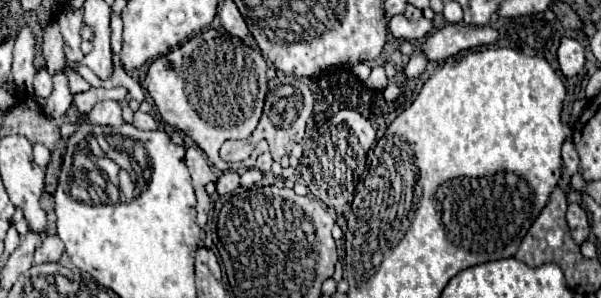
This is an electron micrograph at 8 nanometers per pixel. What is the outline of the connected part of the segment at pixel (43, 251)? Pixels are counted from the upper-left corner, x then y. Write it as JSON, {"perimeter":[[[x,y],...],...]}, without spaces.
{"perimeter":[[[46,235],[42,245],[38,245],[34,253],[34,263],[46,263],[46,261],[58,261],[64,253],[64,245],[56,235]]]}

